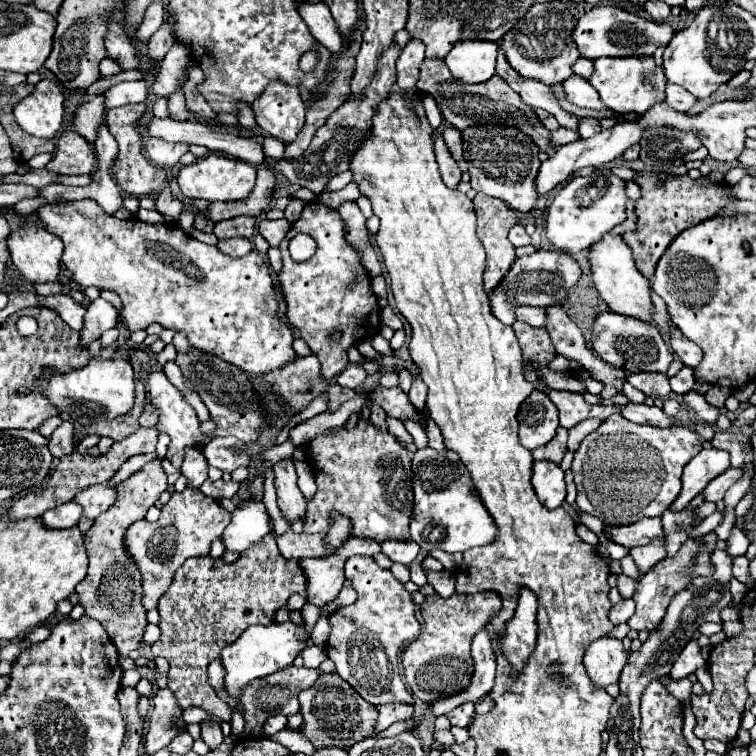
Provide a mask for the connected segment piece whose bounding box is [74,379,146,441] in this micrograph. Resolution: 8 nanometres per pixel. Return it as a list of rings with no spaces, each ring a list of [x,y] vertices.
[[[136,379],[136,401],[134,401],[134,407],[128,413],[124,413],[124,415],[120,415],[112,421],[100,423],[100,425],[98,423],[96,425],[78,425],[78,423],[74,423],[74,429],[80,433],[80,437],[96,433],[100,437],[112,437],[114,441],[122,441],[138,429],[138,417],[144,411],[144,403],[146,403],[146,389],[144,389],[142,379]]]

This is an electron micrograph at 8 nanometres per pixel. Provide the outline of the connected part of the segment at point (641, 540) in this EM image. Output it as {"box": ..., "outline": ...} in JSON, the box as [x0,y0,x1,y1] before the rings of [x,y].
{"box":[606,517,664,547],"outline":[[[644,517],[636,523],[630,525],[622,525],[622,527],[612,527],[606,531],[606,535],[624,547],[636,547],[636,545],[646,545],[654,539],[662,539],[664,537],[664,527],[662,527],[662,519],[660,517]]]}

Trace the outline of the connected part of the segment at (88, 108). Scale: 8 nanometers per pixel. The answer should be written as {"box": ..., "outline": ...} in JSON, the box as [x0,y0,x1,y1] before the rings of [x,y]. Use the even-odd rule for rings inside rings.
{"box":[74,95,104,143],"outline":[[[102,95],[94,97],[92,101],[88,101],[86,105],[78,107],[74,113],[74,127],[76,131],[86,137],[88,143],[94,143],[96,139],[96,129],[102,125],[102,117],[104,117],[104,99]]]}

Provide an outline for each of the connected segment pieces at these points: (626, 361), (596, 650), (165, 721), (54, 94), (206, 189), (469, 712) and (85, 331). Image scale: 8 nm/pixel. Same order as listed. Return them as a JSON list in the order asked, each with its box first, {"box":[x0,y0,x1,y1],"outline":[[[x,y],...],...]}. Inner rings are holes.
[{"box":[592,311,672,373],"outline":[[[612,311],[598,315],[592,329],[592,351],[600,355],[600,359],[628,373],[640,373],[640,371],[666,373],[672,363],[672,351],[668,351],[656,327],[646,327],[646,323],[636,323],[636,319],[630,319]]]},{"box":[584,637,626,689],"outline":[[[600,637],[586,649],[584,667],[594,687],[606,689],[608,685],[616,685],[624,665],[626,665],[626,651],[622,649],[620,639]]]},{"box":[146,689,184,755],"outline":[[[158,689],[152,697],[152,713],[146,733],[146,753],[152,755],[158,749],[166,747],[176,735],[184,731],[182,711],[174,703],[174,695],[168,689]]]},{"box":[14,79,66,139],"outline":[[[42,79],[36,89],[14,107],[14,117],[26,133],[52,139],[64,121],[64,101],[66,97],[54,81]]]},{"box":[178,153,256,203],"outline":[[[210,153],[208,157],[204,157],[204,159],[200,159],[192,165],[182,167],[180,173],[178,173],[180,191],[186,197],[204,199],[208,203],[214,203],[214,201],[226,201],[226,203],[228,201],[242,201],[254,189],[254,181],[256,181],[256,173],[250,165],[246,165],[244,161],[234,161],[234,159],[228,159],[228,157],[222,157],[222,155],[214,155],[214,153]]]},{"box":[446,703,474,727],"outline":[[[462,703],[456,709],[452,709],[450,713],[446,713],[448,721],[458,727],[468,727],[472,715],[474,715],[474,703]]]},{"box":[80,297,118,347],"outline":[[[102,297],[92,301],[84,315],[84,327],[80,329],[80,345],[90,347],[96,339],[100,339],[100,335],[106,329],[116,327],[116,315],[118,313],[116,313],[114,305],[104,301]]]}]

